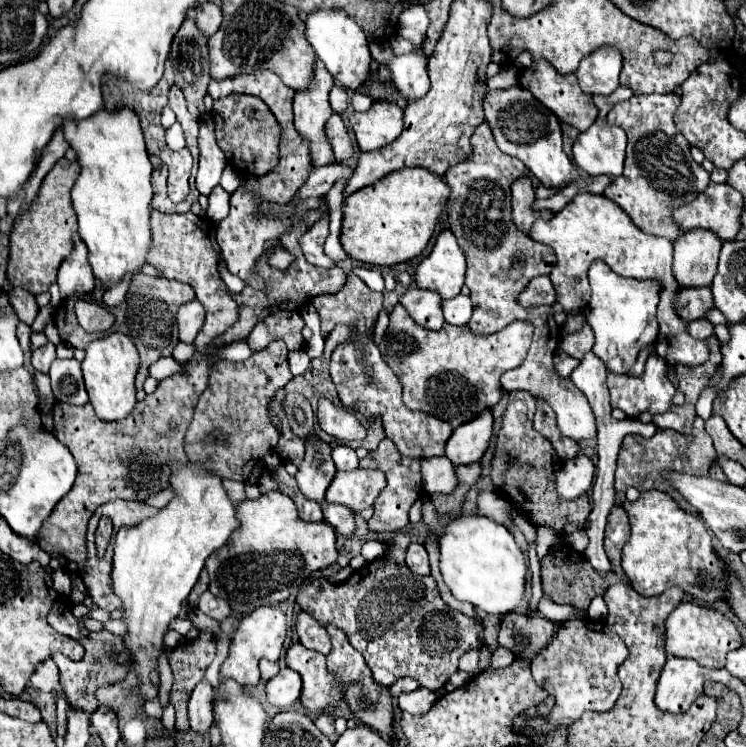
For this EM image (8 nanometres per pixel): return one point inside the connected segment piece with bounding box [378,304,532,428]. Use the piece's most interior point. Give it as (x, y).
(453, 374)

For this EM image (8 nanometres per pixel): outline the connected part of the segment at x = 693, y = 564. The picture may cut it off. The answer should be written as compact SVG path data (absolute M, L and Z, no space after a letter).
M642 492L636 502L624 502L632 536L622 550L622 568L640 596L658 596L668 588L680 588L704 606L726 600L726 564L718 558L706 524L682 510L666 492Z

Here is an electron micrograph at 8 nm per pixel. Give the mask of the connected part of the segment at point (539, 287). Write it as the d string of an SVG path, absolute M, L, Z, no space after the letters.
M538 276L534 282L528 284L528 288L520 294L518 302L526 306L538 306L538 304L554 304L556 302L556 290L548 276Z

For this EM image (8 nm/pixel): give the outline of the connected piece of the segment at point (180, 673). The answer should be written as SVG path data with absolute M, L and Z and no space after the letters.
M200 632L200 636L184 646L176 646L168 652L168 660L174 672L174 686L170 692L170 702L176 708L176 730L188 730L186 702L194 686L204 678L206 668L216 656L216 636Z

